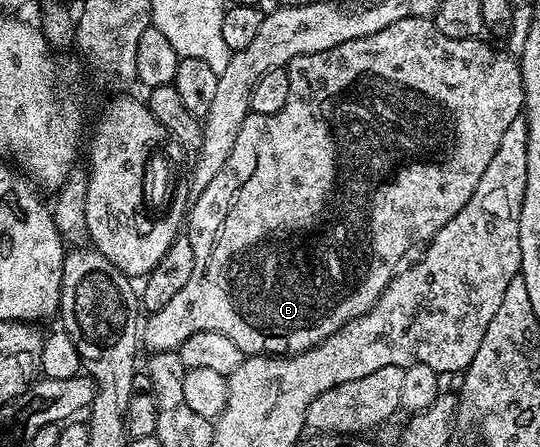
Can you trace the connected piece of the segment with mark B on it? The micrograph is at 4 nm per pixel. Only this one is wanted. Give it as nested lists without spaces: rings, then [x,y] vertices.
[[[410,16],[409,18],[401,18],[401,22],[393,22],[389,26],[385,26],[383,30],[377,30],[368,36],[353,38],[349,42],[341,42],[335,48],[321,50],[317,54],[298,56],[288,62],[286,67],[287,76],[291,80],[289,102],[285,102],[285,106],[281,106],[281,110],[277,110],[277,114],[252,112],[251,115],[245,118],[245,122],[241,124],[241,134],[237,134],[237,142],[233,144],[233,150],[229,154],[225,166],[221,166],[221,174],[217,174],[217,178],[213,178],[213,182],[209,182],[209,186],[190,205],[185,236],[193,246],[193,262],[195,263],[193,278],[189,278],[189,282],[185,282],[185,290],[181,290],[177,294],[177,298],[173,298],[173,302],[169,302],[169,306],[165,306],[159,312],[152,312],[146,317],[146,347],[148,344],[148,349],[151,352],[173,352],[183,345],[185,338],[205,330],[217,330],[217,334],[225,334],[247,356],[262,356],[264,354],[268,356],[286,356],[314,348],[325,337],[333,335],[338,328],[345,326],[353,318],[368,312],[378,302],[379,295],[387,289],[387,283],[395,277],[396,271],[400,267],[399,259],[414,244],[420,243],[419,245],[422,245],[424,242],[430,242],[441,230],[441,226],[445,226],[445,222],[452,220],[463,209],[465,202],[469,202],[469,198],[473,198],[473,190],[477,190],[477,186],[481,182],[481,176],[485,174],[489,162],[493,162],[493,154],[497,154],[497,146],[501,146],[501,138],[504,137],[505,130],[509,130],[509,126],[513,126],[513,122],[520,119],[521,113],[524,111],[523,71],[519,68],[519,60],[516,57],[511,57],[507,52],[502,52],[499,48],[490,48],[489,45],[482,44],[483,42],[479,38],[473,40],[445,38],[445,34],[441,34],[441,30],[437,30],[434,19],[426,16]]]

